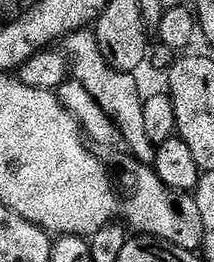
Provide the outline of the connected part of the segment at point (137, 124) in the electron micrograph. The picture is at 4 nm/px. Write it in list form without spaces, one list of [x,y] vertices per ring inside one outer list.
[[[95,30],[76,31],[63,40],[62,50],[70,60],[71,78],[82,81],[84,88],[94,96],[94,101],[102,105],[102,110],[110,117],[110,121],[118,125],[123,146],[125,148],[128,146],[127,154],[139,163],[152,164],[157,146],[151,143],[149,135],[145,132],[143,112],[145,96],[140,95],[140,83],[136,80],[137,76],[127,71],[119,71],[109,65],[106,57],[102,57],[102,49],[98,49]]]

